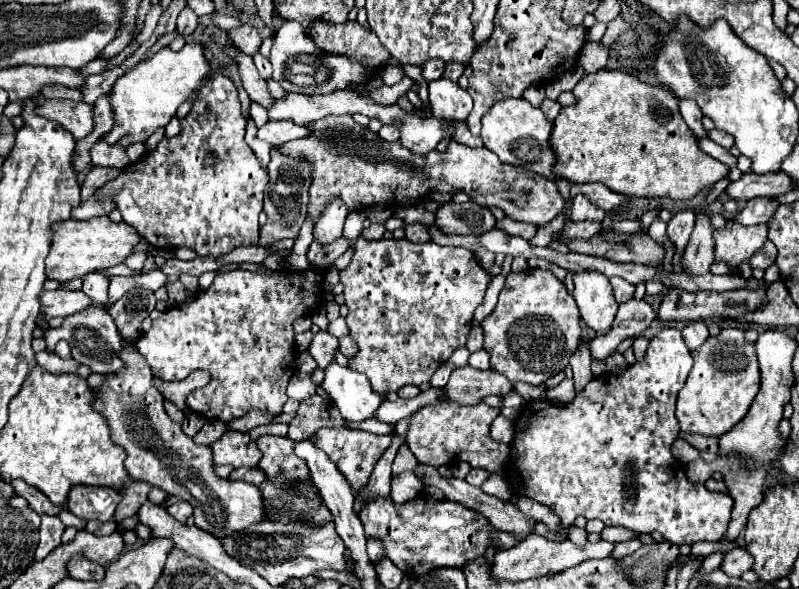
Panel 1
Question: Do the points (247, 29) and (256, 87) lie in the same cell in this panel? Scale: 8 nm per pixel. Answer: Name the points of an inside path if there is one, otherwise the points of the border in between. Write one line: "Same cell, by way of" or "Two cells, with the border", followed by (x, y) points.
Two cells, with the border (231, 44), (234, 45), (239, 51), (242, 51), (243, 53), (252, 56)

